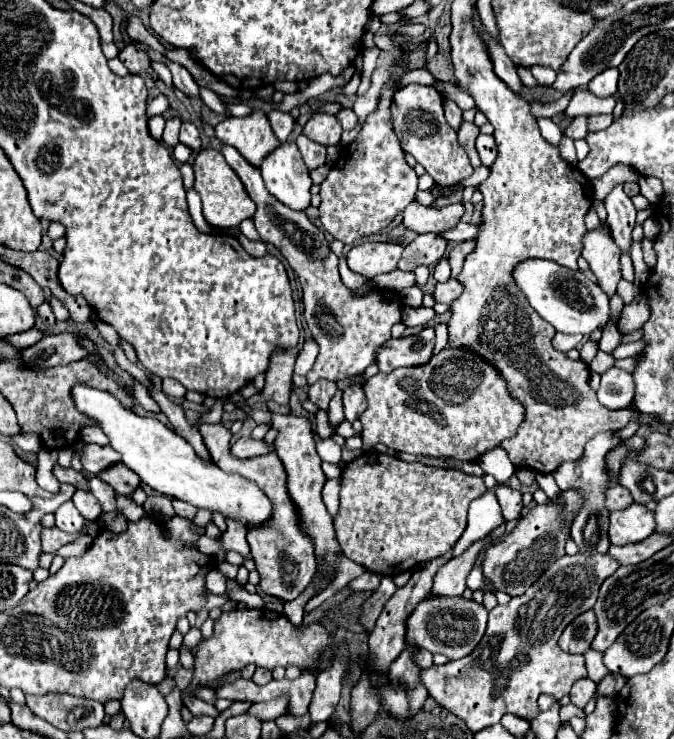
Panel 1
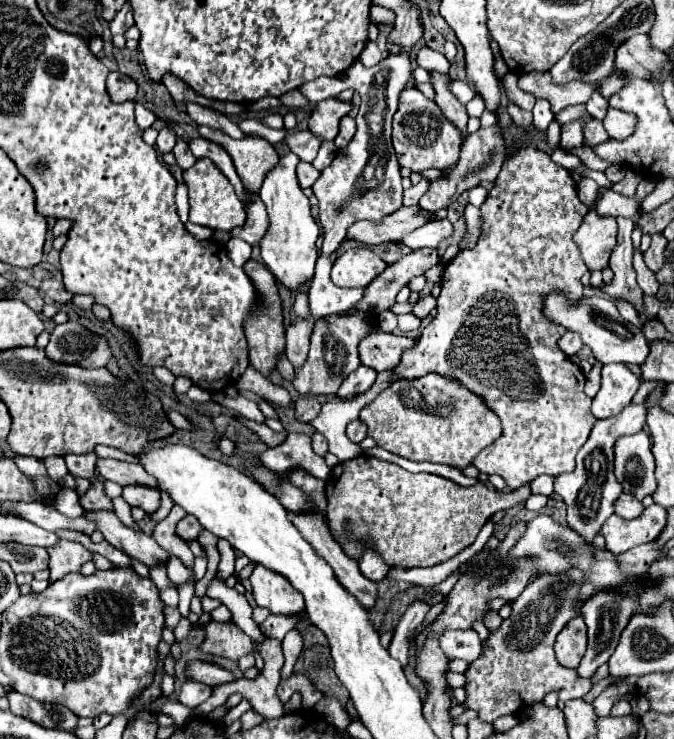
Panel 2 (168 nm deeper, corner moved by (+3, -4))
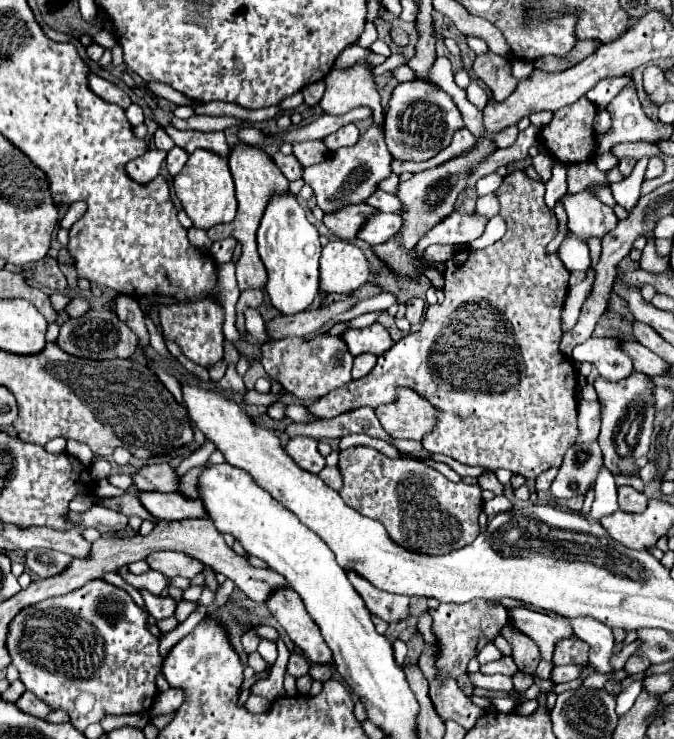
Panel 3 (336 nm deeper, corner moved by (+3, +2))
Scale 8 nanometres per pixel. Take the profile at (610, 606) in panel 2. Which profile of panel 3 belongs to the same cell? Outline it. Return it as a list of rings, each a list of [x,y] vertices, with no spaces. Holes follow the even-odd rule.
[[[554,666],[552,668],[552,674],[550,674],[550,680],[554,684],[562,684],[562,682],[570,682],[570,680],[576,680],[580,676],[580,668],[578,666]]]

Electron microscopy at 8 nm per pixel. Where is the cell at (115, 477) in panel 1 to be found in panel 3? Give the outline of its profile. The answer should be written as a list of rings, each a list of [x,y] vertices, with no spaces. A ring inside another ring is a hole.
[[[140,492],[140,502],[152,516],[160,520],[184,520],[184,518],[202,518],[206,516],[204,504],[200,498],[186,498],[180,492],[160,494],[160,492]]]

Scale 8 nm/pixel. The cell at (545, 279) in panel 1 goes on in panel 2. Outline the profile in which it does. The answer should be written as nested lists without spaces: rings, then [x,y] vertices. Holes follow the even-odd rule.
[[[550,292],[542,298],[542,312],[544,316],[570,330],[580,334],[582,342],[586,346],[590,346],[590,350],[594,352],[596,360],[600,360],[602,364],[610,364],[610,362],[630,362],[630,364],[642,364],[650,352],[648,348],[648,340],[644,338],[642,330],[636,328],[634,324],[628,324],[618,308],[614,306],[614,302],[610,298],[600,298],[600,296],[590,296],[590,298],[582,298],[578,302],[572,302],[564,292]]]

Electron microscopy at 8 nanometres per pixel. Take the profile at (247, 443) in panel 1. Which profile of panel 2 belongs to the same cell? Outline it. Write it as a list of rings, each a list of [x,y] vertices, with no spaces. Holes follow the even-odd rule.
[[[288,434],[286,440],[274,448],[266,448],[258,454],[260,462],[274,472],[288,472],[292,468],[304,468],[312,476],[328,480],[330,468],[324,458],[312,450],[312,440],[306,434]]]

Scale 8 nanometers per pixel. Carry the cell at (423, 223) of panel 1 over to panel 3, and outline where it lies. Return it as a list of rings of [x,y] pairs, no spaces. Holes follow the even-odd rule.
[[[368,204],[344,206],[344,210],[336,210],[336,214],[324,214],[322,222],[334,236],[342,240],[352,240],[370,212],[374,212],[374,208]]]

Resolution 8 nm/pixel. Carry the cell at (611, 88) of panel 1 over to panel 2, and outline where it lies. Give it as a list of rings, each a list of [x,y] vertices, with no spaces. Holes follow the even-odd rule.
[[[594,92],[594,94],[590,96],[586,108],[588,108],[590,116],[594,116],[594,118],[598,118],[598,120],[604,120],[606,110],[608,110],[608,100],[606,100],[600,92]]]

